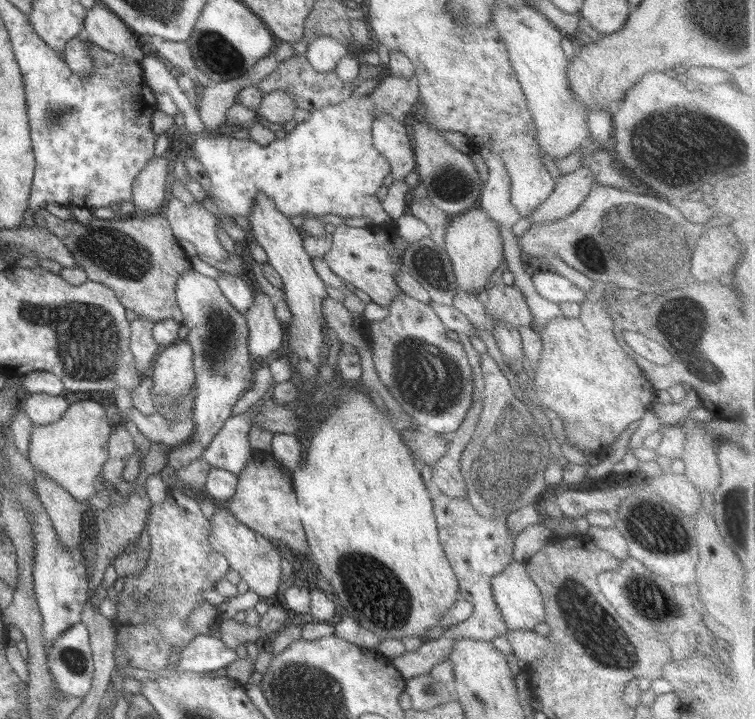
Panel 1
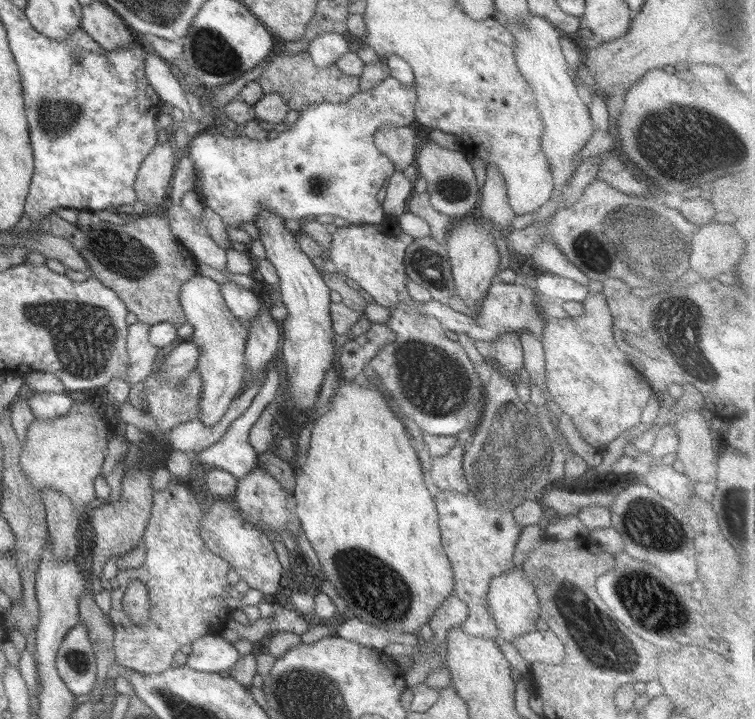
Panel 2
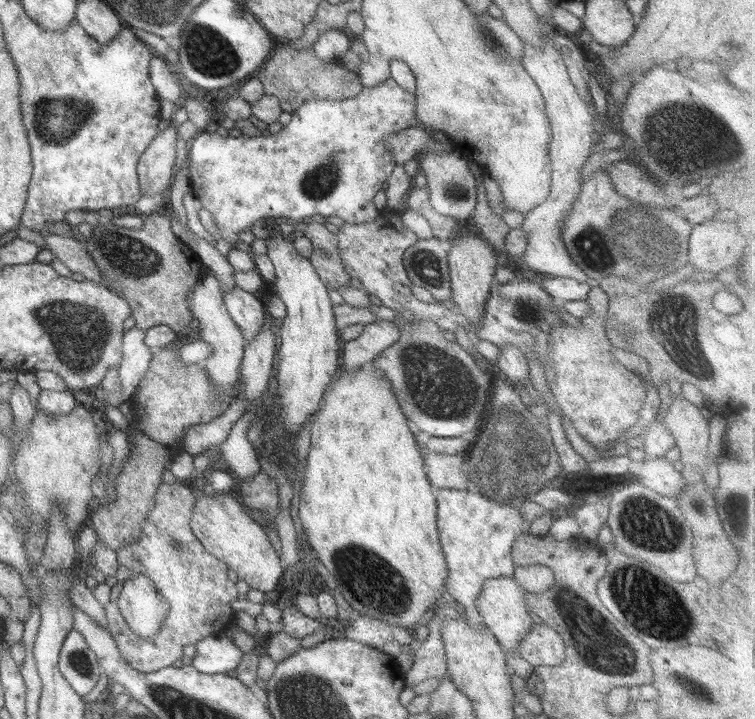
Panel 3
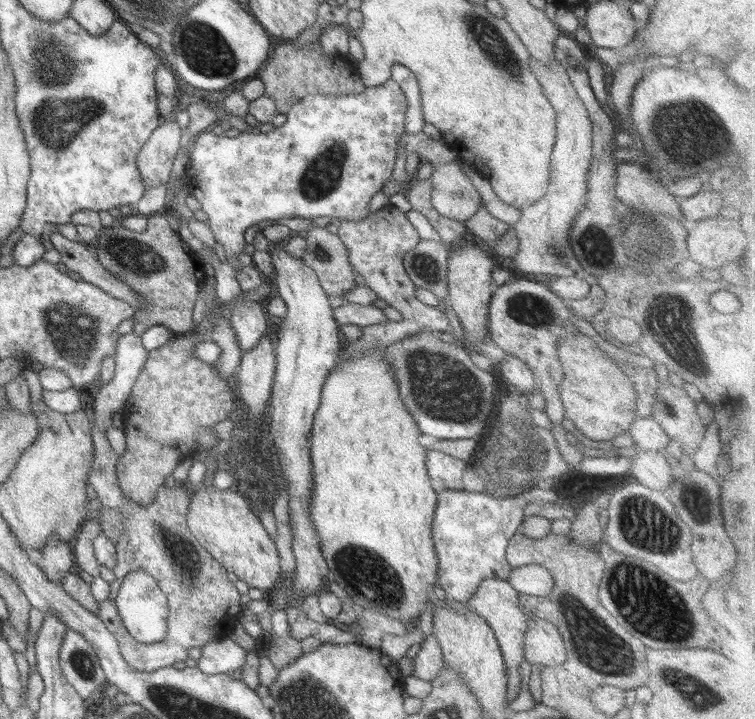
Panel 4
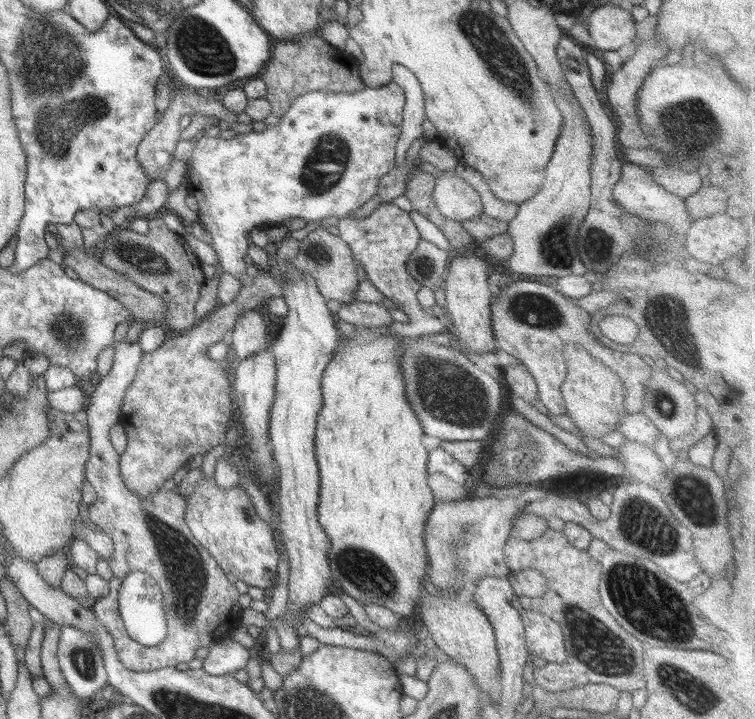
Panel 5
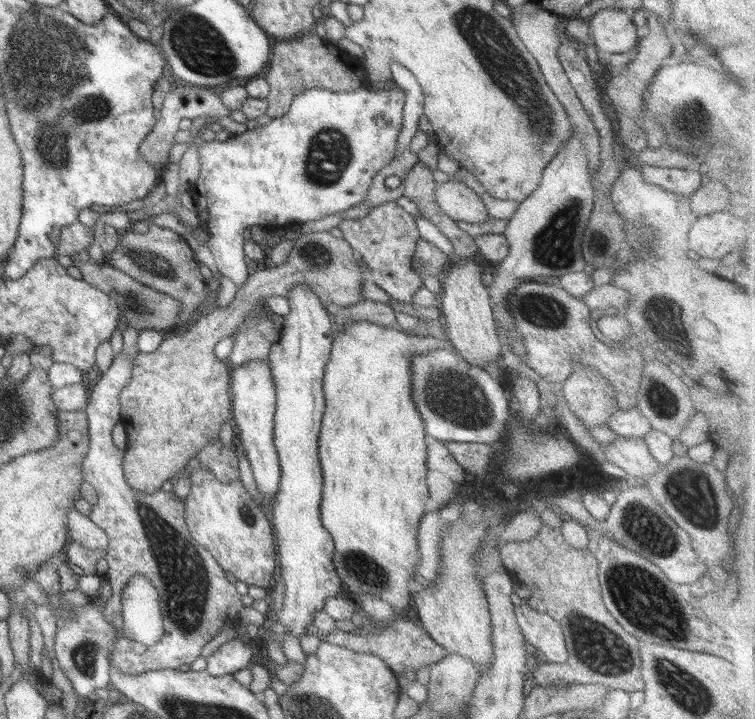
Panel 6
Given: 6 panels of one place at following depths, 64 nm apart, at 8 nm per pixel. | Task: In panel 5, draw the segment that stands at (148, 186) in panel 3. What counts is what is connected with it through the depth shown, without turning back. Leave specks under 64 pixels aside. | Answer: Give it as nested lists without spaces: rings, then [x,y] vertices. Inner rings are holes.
[[[178,86],[180,90],[176,90],[174,87],[171,93],[170,105],[168,109],[163,112],[162,119],[160,119],[156,126],[142,139],[142,142],[138,145],[137,159],[140,161],[140,165],[144,167],[144,173],[150,177],[150,182],[156,180],[164,180],[166,172],[169,170],[174,158],[174,152],[176,145],[180,140],[180,119],[182,116],[217,116],[220,120],[225,120],[230,127],[234,123],[238,122],[237,114],[228,110],[220,101],[219,97],[215,95],[214,91],[204,89],[192,90],[192,87]],[[188,88],[188,90],[184,90]]]

